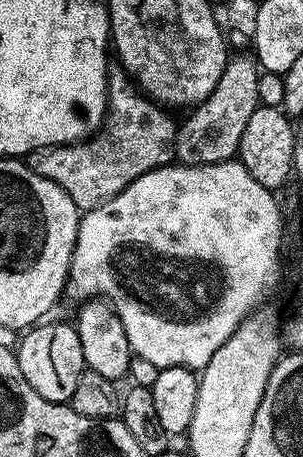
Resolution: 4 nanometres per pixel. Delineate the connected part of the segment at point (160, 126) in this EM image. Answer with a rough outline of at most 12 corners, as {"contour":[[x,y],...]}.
{"contour":[[121,67],[106,119],[24,163],[79,210],[175,159],[174,124]]}

